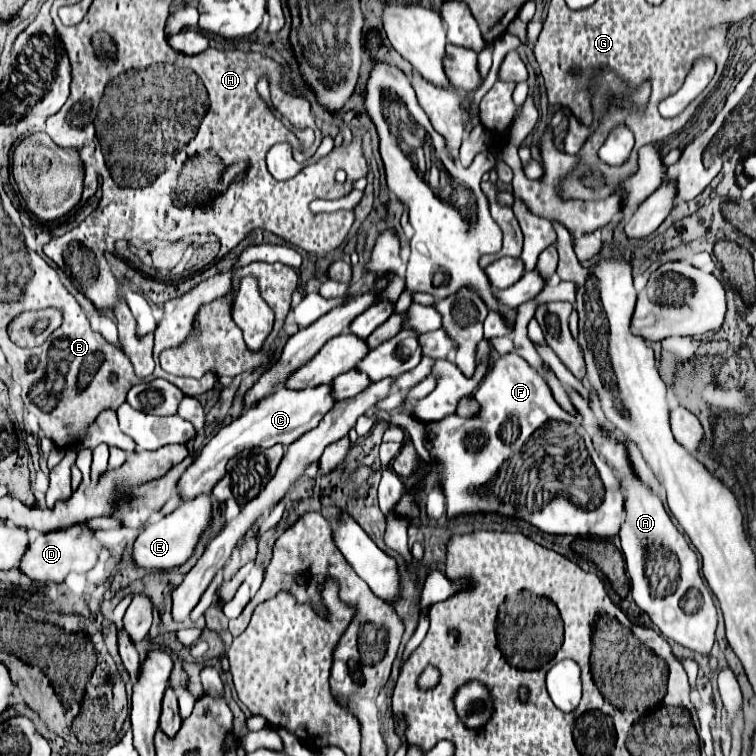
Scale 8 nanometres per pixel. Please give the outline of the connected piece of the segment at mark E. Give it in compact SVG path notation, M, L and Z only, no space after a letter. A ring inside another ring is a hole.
M197 496L187 504L181 504L169 516L163 516L159 522L141 530L139 538L133 544L133 562L139 568L147 570L169 570L181 566L193 554L197 540L209 528L211 522L211 496Z

